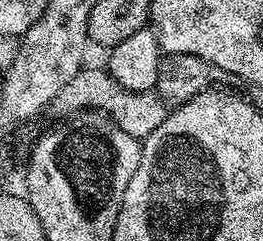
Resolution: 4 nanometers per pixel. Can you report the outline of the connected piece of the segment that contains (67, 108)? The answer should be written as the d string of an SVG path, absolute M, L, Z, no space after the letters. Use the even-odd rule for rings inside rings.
M84 66L83 70L77 73L77 77L73 77L73 81L69 81L69 85L65 85L61 93L57 93L57 97L51 102L50 110L63 115L62 117L70 117L86 110L101 111L118 127L125 129L129 137L140 141L147 139L149 133L153 133L153 129L157 129L157 125L165 121L165 117L169 114L168 104L155 91L125 89L111 76L110 71L99 67Z

